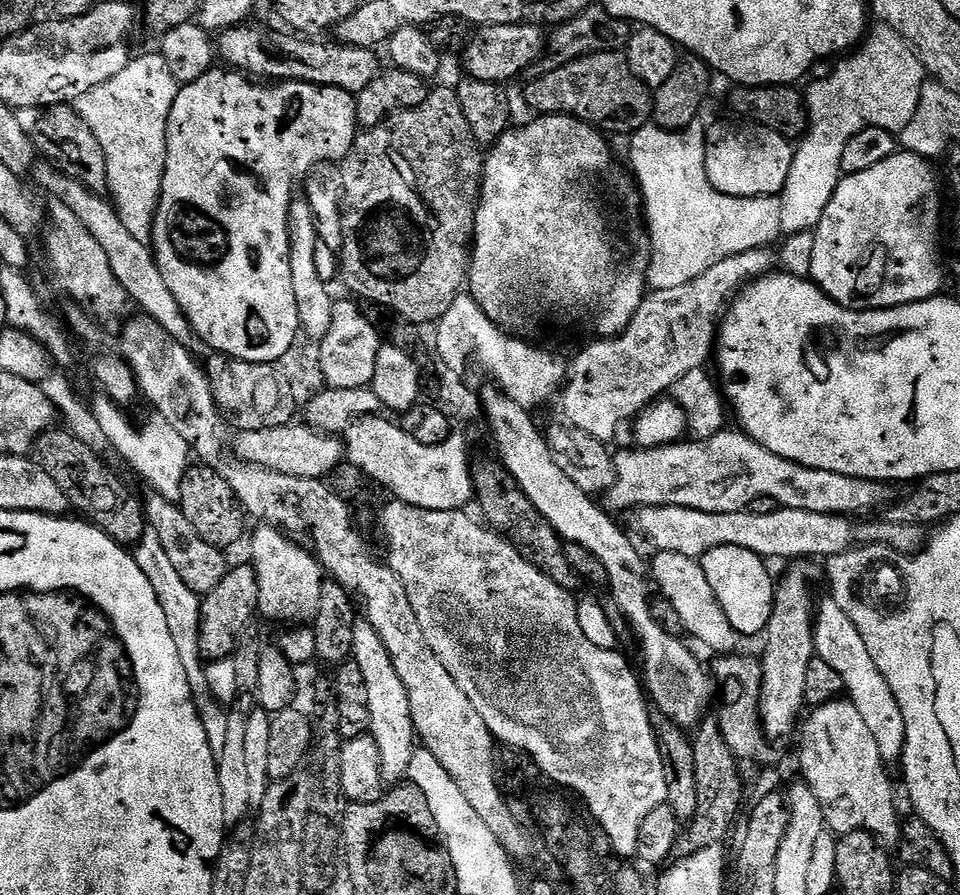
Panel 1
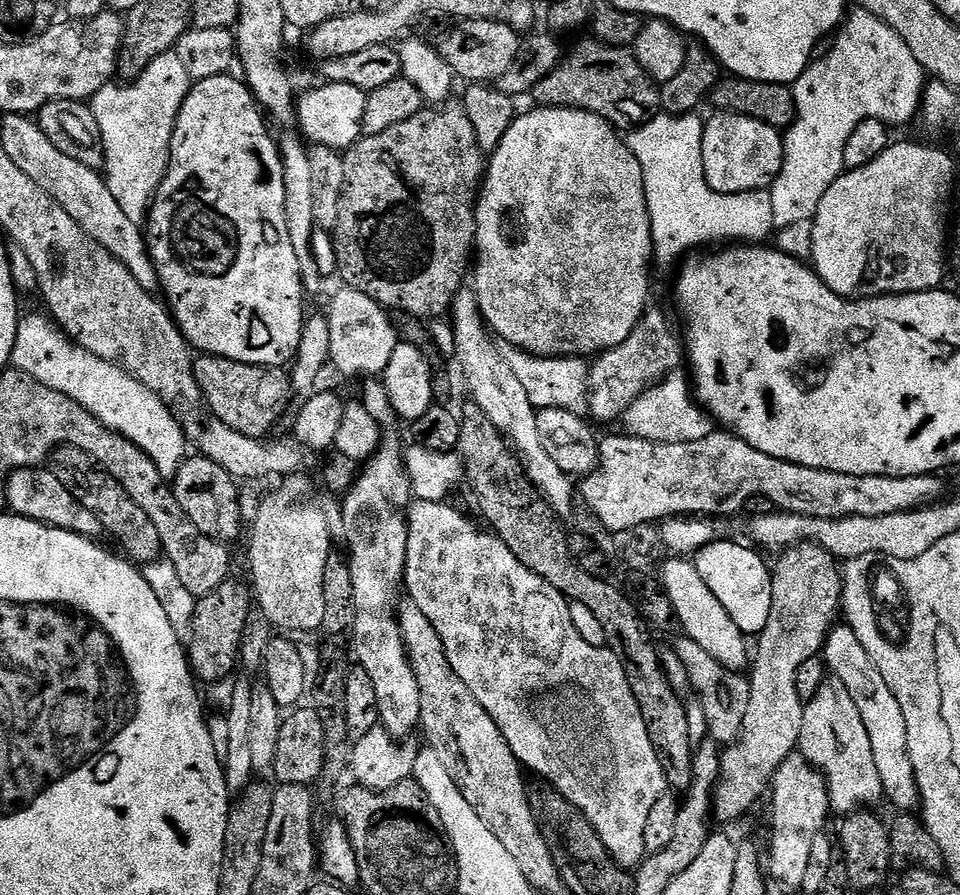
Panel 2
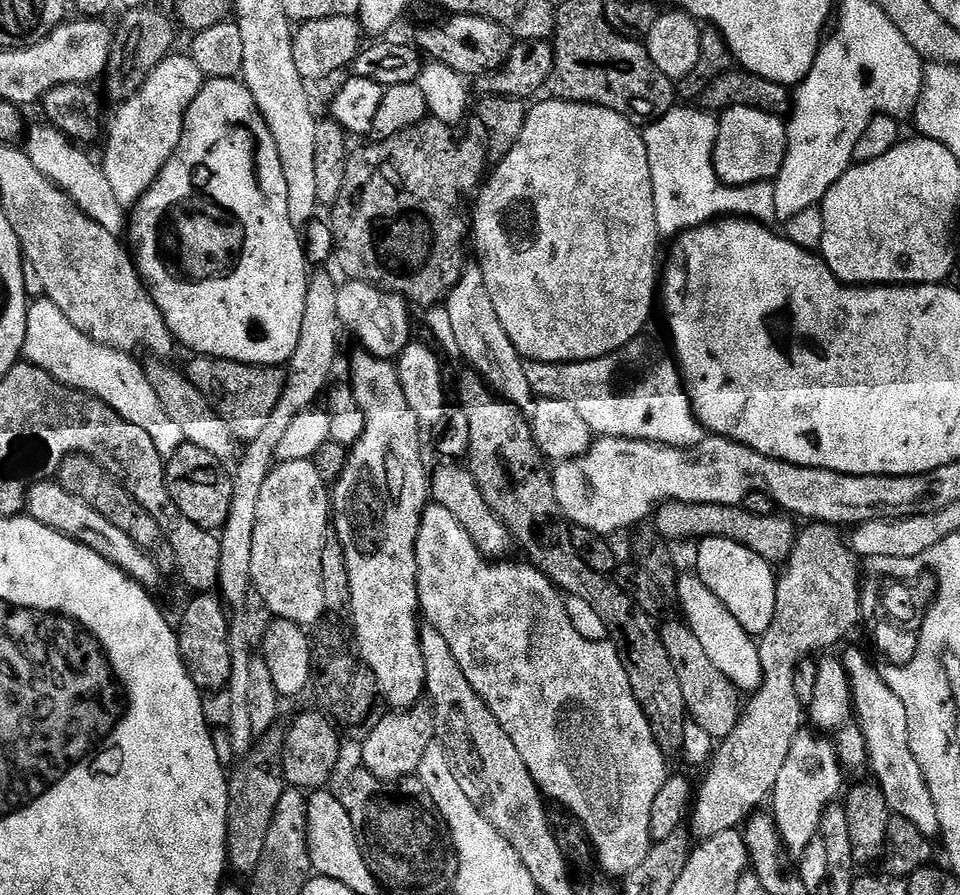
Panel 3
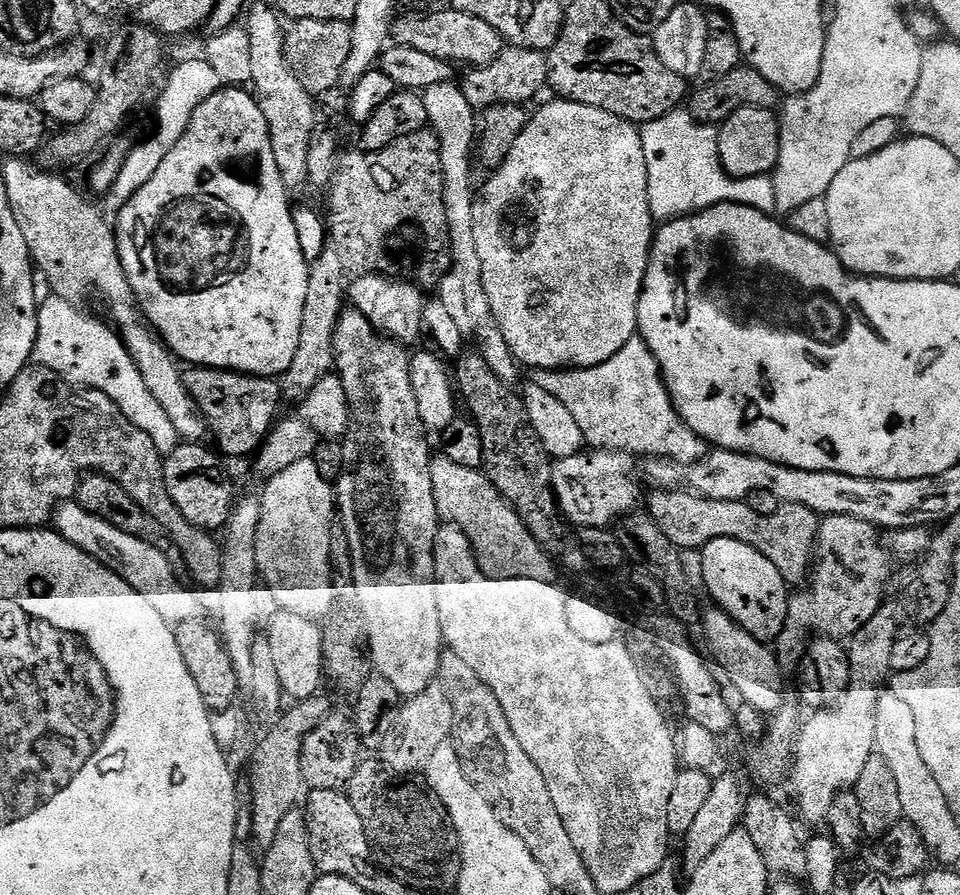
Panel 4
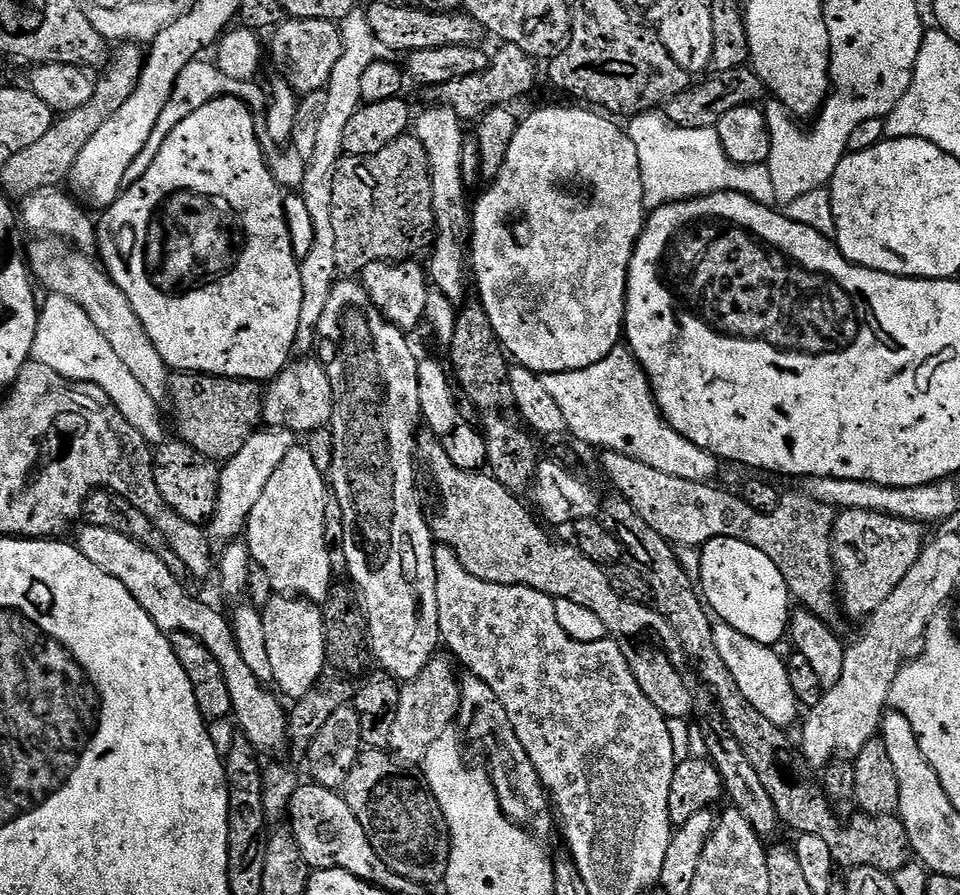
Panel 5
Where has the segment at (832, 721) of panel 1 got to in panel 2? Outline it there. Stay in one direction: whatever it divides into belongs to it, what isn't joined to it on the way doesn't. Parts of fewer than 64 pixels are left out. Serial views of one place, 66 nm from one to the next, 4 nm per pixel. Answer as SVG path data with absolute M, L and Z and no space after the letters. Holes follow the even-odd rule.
M825 679L818 694L805 703L798 752L824 776L828 787L828 807L833 813L851 814L868 810L876 806L872 804L885 799L882 778L870 746L870 734L866 734L862 714L858 714L858 706L842 681Z

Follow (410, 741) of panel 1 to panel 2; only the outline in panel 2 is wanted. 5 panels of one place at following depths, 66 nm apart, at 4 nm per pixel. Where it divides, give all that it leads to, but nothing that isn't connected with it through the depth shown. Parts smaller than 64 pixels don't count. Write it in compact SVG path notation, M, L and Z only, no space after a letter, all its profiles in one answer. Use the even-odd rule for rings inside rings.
M385 435L381 439L379 448L372 453L370 459L359 469L358 475L352 489L344 493L342 503L344 509L340 512L340 520L344 523L344 540L348 543L348 556L346 563L352 569L352 577L354 578L354 602L353 608L356 610L356 617L352 623L351 639L352 644L356 647L354 651L354 659L356 663L362 666L362 670L366 670L366 674L370 674L370 682L374 682L374 694L378 698L378 710L380 711L380 724L386 729L393 738L408 738L417 731L420 723L420 691L418 690L418 680L414 678L414 670L412 664L408 661L408 651L404 648L404 639L400 633L400 621L398 619L398 601L402 596L402 589L404 588L404 571L406 570L406 538L408 537L408 521L406 513L409 504L413 503L414 497L412 495L412 483L408 477L408 467L404 465L404 457L402 455L402 447L395 440L394 437Z

